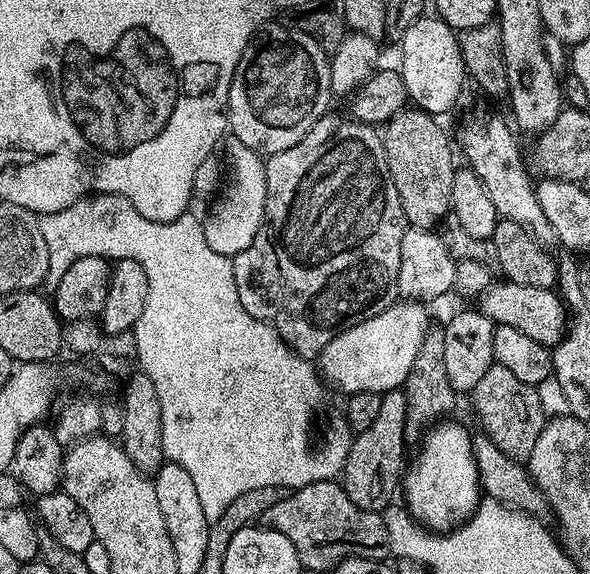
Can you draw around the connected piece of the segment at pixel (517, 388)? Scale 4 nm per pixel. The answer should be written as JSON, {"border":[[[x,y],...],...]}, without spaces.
{"border":[[[493,362],[490,370],[486,370],[486,375],[478,381],[478,386],[474,386],[470,400],[472,400],[472,408],[476,411],[481,426],[484,427],[481,428],[483,435],[488,436],[490,442],[494,442],[498,450],[502,450],[502,454],[521,462],[527,462],[530,458],[530,450],[534,450],[534,442],[538,442],[538,434],[546,423],[546,415],[539,404],[535,387],[520,381],[511,370],[506,370],[506,366]]]}

